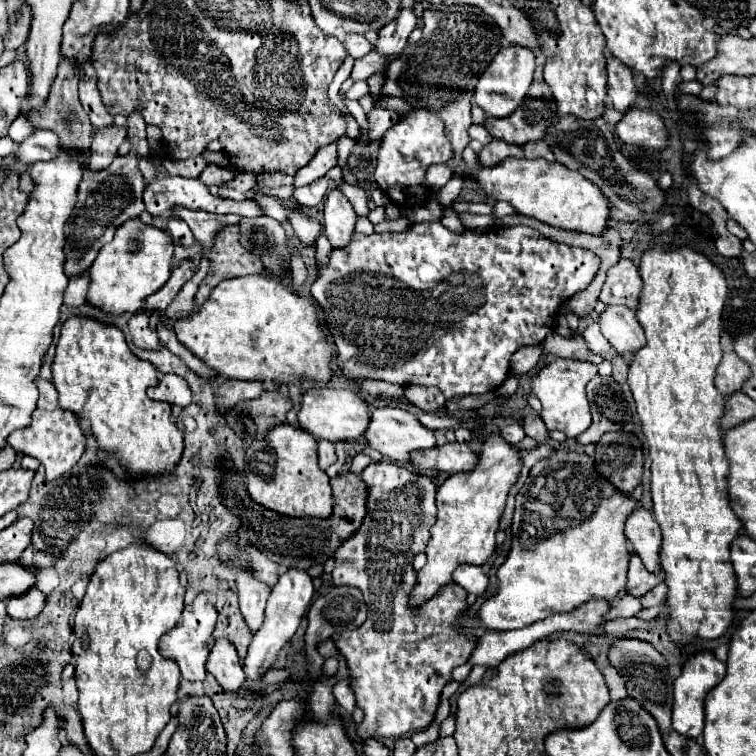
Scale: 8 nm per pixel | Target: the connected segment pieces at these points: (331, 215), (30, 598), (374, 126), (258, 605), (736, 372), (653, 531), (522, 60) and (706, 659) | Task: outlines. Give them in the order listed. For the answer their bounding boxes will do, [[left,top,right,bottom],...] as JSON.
[[325,190,357,248],[7,588,45,620],[359,108,401,144],[237,570,271,632],[715,352,751,398],[625,508,661,572],[475,46,535,118],[673,652,725,740]]

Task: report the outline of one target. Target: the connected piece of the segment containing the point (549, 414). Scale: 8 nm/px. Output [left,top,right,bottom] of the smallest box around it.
[533,358,597,438]

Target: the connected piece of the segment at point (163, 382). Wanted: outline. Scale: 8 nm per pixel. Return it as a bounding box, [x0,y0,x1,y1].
[147,374,191,408]

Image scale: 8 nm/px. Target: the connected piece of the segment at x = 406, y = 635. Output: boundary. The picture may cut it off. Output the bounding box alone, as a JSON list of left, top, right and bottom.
[331,460,477,740]

